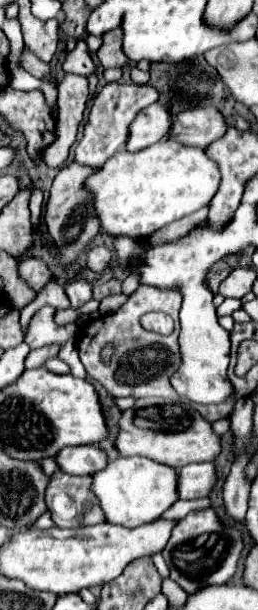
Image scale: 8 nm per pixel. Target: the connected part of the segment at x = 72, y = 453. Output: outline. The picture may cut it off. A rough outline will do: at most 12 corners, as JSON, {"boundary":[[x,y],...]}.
{"boundary":[[97,445],[65,447],[57,455],[61,471],[93,475],[107,465]]}

